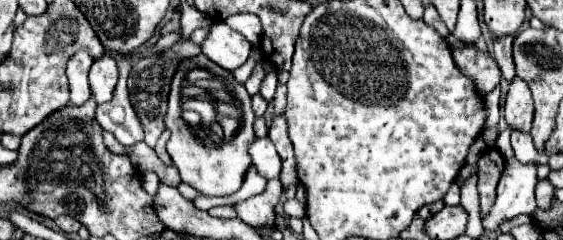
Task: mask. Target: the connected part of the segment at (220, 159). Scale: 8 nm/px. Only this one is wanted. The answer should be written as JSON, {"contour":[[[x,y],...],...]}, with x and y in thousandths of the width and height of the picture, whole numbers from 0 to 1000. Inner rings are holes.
{"contour":[[[348,229],[345,246],[323,246],[323,263],[316,271],[313,288],[313,313],[306,329],[306,371],[302,371],[302,404],[298,404],[298,471],[295,471],[295,529],[302,538],[302,579],[298,579],[298,638],[309,671],[309,688],[316,696],[320,713],[320,738],[327,763],[341,771],[345,788],[352,788],[359,813],[412,813],[426,788],[430,754],[433,754],[433,721],[437,704],[444,696],[444,646],[440,646],[440,613],[444,596],[455,579],[451,563],[451,538],[448,538],[448,513],[451,513],[451,463],[444,446],[444,396],[437,379],[437,363],[430,346],[423,346],[416,329],[416,313],[384,263],[373,263],[373,246],[366,246],[366,229]],[[345,279],[359,279],[380,313],[401,325],[405,363],[416,379],[416,396],[423,404],[426,421],[426,454],[430,454],[430,513],[426,529],[419,538],[419,554],[412,563],[409,588],[398,588],[394,604],[384,604],[384,613],[366,613],[362,588],[355,588],[341,546],[337,546],[337,521],[323,496],[323,371],[327,371],[327,321],[330,321],[330,296],[334,288],[345,288]]]}

